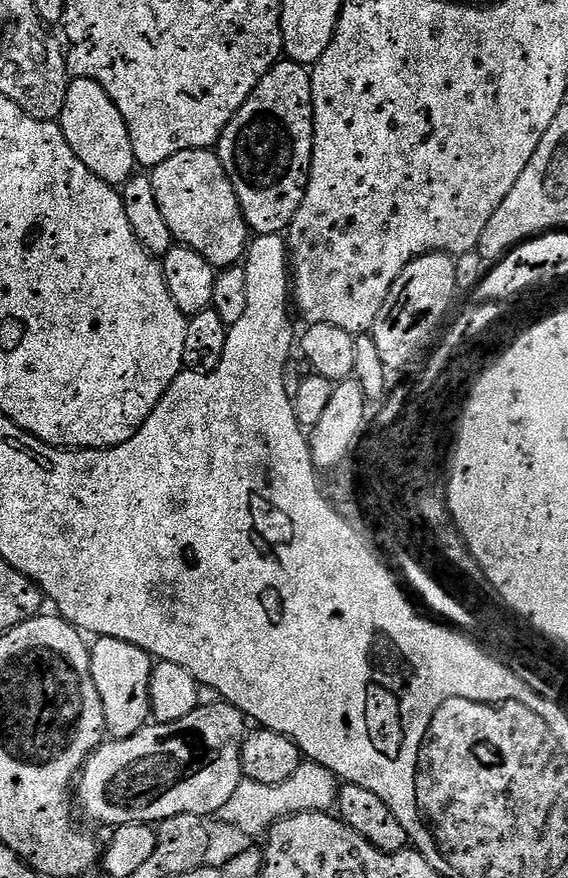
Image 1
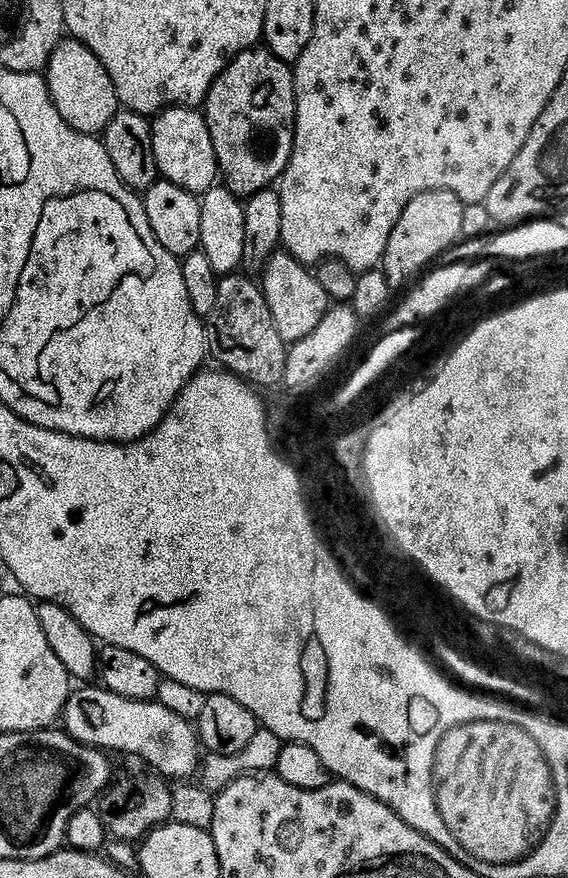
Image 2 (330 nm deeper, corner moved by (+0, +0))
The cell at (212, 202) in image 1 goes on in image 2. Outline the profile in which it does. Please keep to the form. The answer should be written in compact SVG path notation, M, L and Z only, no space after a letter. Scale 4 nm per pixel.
M192 106L165 108L152 120L152 141L163 179L197 194L208 192L218 184L219 160L214 154L214 138L210 138L210 126L203 111Z

